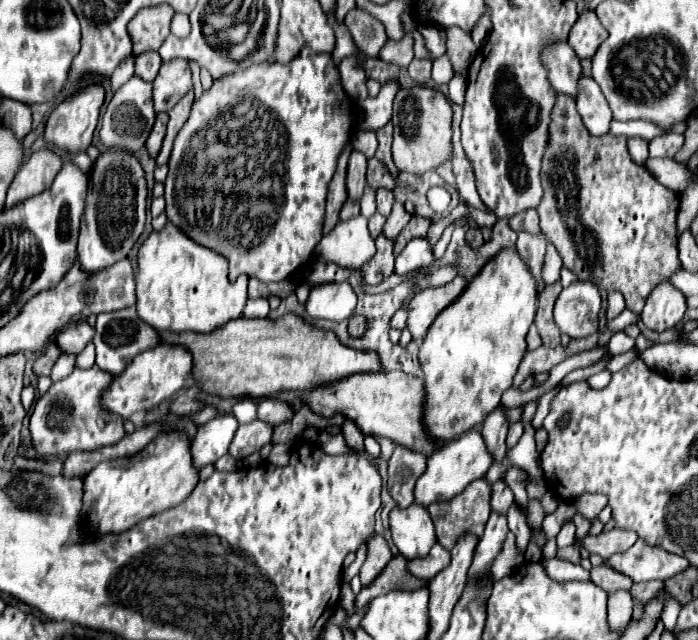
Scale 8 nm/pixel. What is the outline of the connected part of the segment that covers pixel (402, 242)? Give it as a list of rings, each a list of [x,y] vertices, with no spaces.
[[[412,220],[412,222],[400,232],[400,236],[396,238],[396,242],[394,242],[394,256],[398,256],[412,238],[424,238],[424,236],[426,236],[426,230],[428,230],[428,222],[426,222],[426,220]]]

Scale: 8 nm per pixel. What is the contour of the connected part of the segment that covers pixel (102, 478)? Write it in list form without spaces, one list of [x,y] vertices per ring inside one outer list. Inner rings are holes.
[[[164,432],[134,456],[98,464],[84,478],[84,512],[96,534],[124,532],[136,522],[184,502],[198,484],[198,468],[190,454],[192,438],[186,432]]]

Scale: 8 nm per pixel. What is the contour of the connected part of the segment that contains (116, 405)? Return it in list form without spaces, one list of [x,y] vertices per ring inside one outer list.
[[[158,344],[156,348],[138,354],[118,376],[114,376],[114,380],[100,398],[100,408],[124,420],[128,420],[136,412],[148,412],[150,408],[158,406],[160,402],[176,394],[182,388],[182,384],[190,378],[190,370],[192,370],[190,352],[186,352],[184,348]]]

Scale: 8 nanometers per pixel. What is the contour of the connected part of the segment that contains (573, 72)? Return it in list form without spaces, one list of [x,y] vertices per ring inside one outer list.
[[[568,42],[560,44],[560,48],[552,48],[552,52],[544,52],[544,64],[548,64],[548,80],[554,90],[576,100],[582,68],[572,48],[568,48]]]

